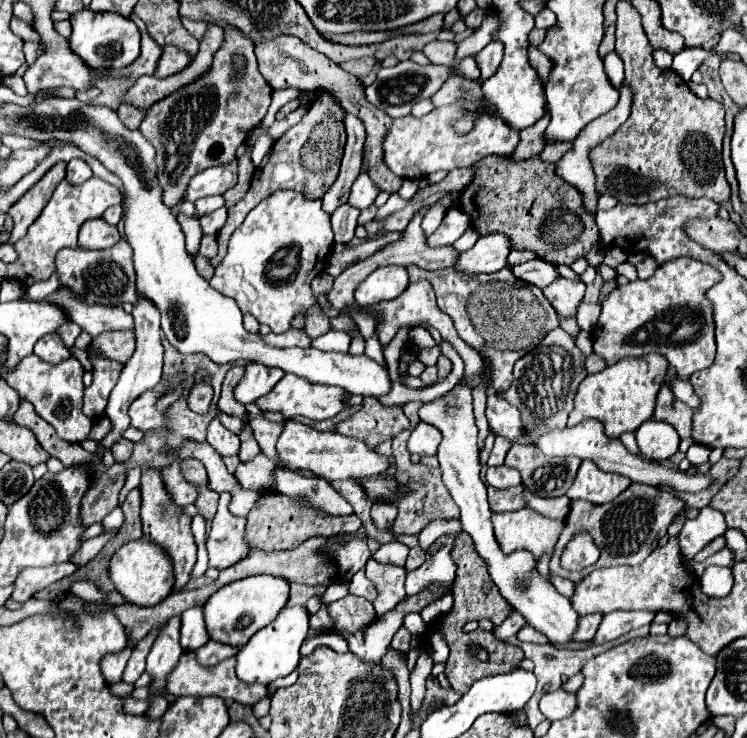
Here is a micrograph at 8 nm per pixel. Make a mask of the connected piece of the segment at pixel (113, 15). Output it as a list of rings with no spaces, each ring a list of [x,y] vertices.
[[[83,8],[81,12],[75,12],[69,22],[73,26],[69,46],[91,68],[125,68],[127,64],[135,62],[141,52],[141,34],[135,22],[117,12],[93,12]]]

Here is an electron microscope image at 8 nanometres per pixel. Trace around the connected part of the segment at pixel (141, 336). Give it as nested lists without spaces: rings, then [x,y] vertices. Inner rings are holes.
[[[139,296],[139,304],[135,304],[133,308],[133,320],[135,320],[135,334],[137,334],[137,350],[135,354],[129,358],[129,362],[123,366],[119,382],[115,384],[111,396],[109,396],[109,404],[107,404],[107,416],[113,424],[111,434],[99,442],[99,450],[103,454],[105,448],[111,448],[123,434],[123,430],[129,426],[127,420],[127,408],[131,406],[131,400],[139,398],[143,394],[143,390],[153,388],[155,384],[159,384],[161,380],[161,368],[163,368],[163,344],[161,344],[161,334],[159,334],[159,310],[155,310],[155,306],[149,300],[143,300]]]

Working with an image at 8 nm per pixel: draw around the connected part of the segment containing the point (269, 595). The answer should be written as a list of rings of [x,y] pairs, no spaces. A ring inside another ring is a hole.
[[[257,574],[243,578],[239,582],[231,582],[219,588],[219,592],[215,592],[203,608],[209,636],[217,642],[241,648],[249,642],[249,638],[255,632],[259,632],[277,618],[277,614],[285,608],[287,600],[289,600],[289,582],[281,576]]]

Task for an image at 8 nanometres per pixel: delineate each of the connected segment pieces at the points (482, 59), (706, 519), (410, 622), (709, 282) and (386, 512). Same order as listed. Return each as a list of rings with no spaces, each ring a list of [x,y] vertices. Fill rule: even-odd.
[[[491,42],[485,50],[479,52],[479,56],[475,56],[477,64],[479,64],[479,70],[481,70],[480,81],[475,81],[477,83],[482,83],[487,80],[489,76],[493,76],[501,64],[501,58],[503,58],[503,46],[501,42]]]
[[[705,506],[699,510],[699,516],[693,520],[685,520],[679,538],[679,548],[683,554],[683,560],[691,560],[703,546],[707,546],[717,536],[723,536],[727,530],[727,524],[723,520],[721,512],[715,512],[715,508]]]
[[[411,614],[411,616],[407,616],[405,628],[407,628],[411,634],[425,634],[425,622],[423,622],[421,614]]]
[[[681,256],[661,264],[649,280],[635,280],[615,288],[603,302],[595,326],[601,330],[593,332],[593,350],[601,354],[607,364],[615,364],[627,356],[637,358],[659,352],[681,378],[709,368],[715,360],[715,320],[713,304],[705,294],[719,280],[721,274],[715,266]]]
[[[373,504],[371,518],[377,530],[389,530],[397,518],[397,508],[387,508],[387,504]]]

